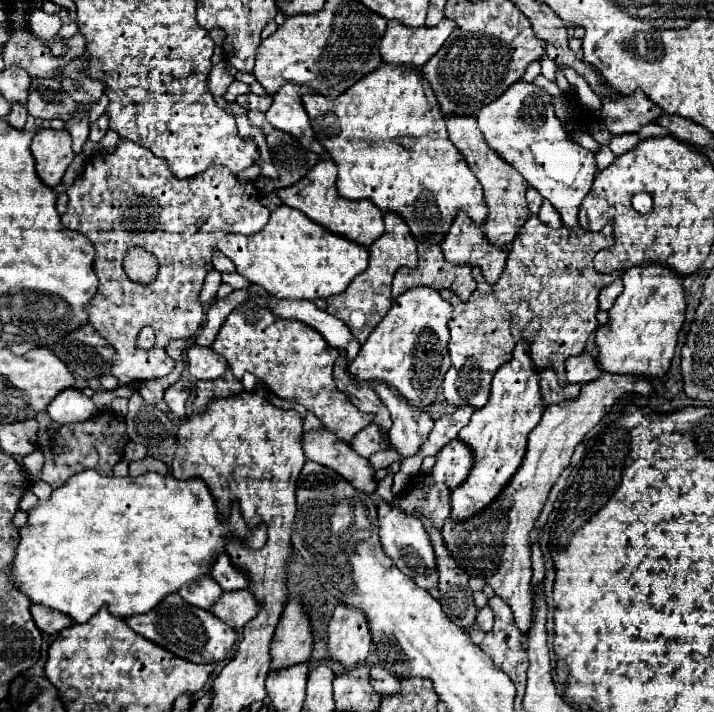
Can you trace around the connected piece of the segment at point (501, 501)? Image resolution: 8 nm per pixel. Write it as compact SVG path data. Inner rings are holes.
M601 374L601 378L597 378L597 380L593 380L591 384L585 384L583 388L581 388L581 394L579 394L579 398L577 400L569 400L569 402L565 402L565 404L553 404L553 406L547 406L545 408L545 412L543 412L543 418L541 418L541 422L537 424L537 428L529 434L529 446L527 446L527 454L525 454L525 460L523 460L523 464L521 464L521 468L517 470L517 474L513 476L513 480L503 488L503 492L499 494L499 498L491 504L491 506L487 506L485 510L481 510L479 514L475 514L473 518L469 518L469 520L465 520L465 522L459 522L459 524L453 524L453 520L451 518L447 518L447 522L443 524L443 530L441 530L441 534L443 534L443 538L445 538L445 544L447 544L447 548L451 550L451 556L455 558L455 562L457 562L457 566L461 568L461 570L465 570L469 576L481 576L481 578L485 578L487 580L487 584L495 590L495 594L499 596L499 598L503 598L503 602L505 604L509 604L509 608L511 608L511 612L513 612L513 620L515 620L515 626L519 628L519 632L523 634L523 638L525 638L525 634L527 634L527 630L531 628L531 592L529 592L529 588L531 588L531 546L529 546L529 532L531 532L531 528L535 526L535 520L537 520L537 516L539 516L539 512L541 512L541 508L543 508L543 504L545 504L545 500L547 500L547 496L549 496L549 490L551 490L551 486L555 484L555 480L559 478L559 474L569 466L569 460L571 460L571 454L573 454L573 450L575 450L575 446L583 440L583 436L613 408L613 404L615 404L615 400L621 396L621 394L625 394L625 392L639 392L641 396L647 396L649 392L651 392L651 382L649 380L645 380L645 378L637 378L637 376L619 376L619 374Z

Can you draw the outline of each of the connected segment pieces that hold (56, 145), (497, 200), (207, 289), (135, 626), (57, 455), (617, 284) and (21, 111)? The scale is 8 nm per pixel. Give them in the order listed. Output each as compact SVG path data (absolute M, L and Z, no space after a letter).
M37 130L31 142L31 154L35 158L37 176L45 186L55 188L71 160L71 134L67 130Z
M459 116L447 118L447 132L449 132L451 142L463 154L463 158L467 160L467 166L473 170L473 174L477 176L477 180L483 186L485 202L489 206L489 218L481 230L493 246L505 248L509 242L515 240L515 236L519 234L519 228L529 218L529 208L527 208L527 200L525 200L527 182L521 178L519 172L515 172L511 168L511 164L503 162L499 156L495 156L495 152L491 152L491 148L487 148L483 134L477 128L475 118L471 118L471 116L469 118L467 116L465 118L459 118Z
M211 268L209 274L207 274L207 278L205 278L205 286L203 286L203 290L201 290L199 300L201 300L203 304L211 302L211 300L215 298L215 294L217 294L219 284L221 284L221 274L219 274L215 268Z
M169 594L167 598L163 598L163 602L159 602L159 606L155 606L155 610L125 618L125 622L131 630L141 634L143 638L195 664L213 664L213 662L223 660L231 652L237 640L237 632L233 628L229 628L209 610L187 604L179 594Z
M99 410L95 416L91 416L85 422L77 422L77 424L55 424L51 422L49 414L35 414L37 422L39 422L39 450L45 456L43 462L43 470L41 470L41 480L45 480L51 488L59 488L65 484L65 480L69 480L73 474L77 474L79 470L97 470L103 476L109 476L113 466L123 458L123 450L125 444L129 442L127 436L127 424L123 418L117 416L117 412L109 410Z
M617 278L615 282L611 282L609 286L605 286L601 292L599 292L599 308L601 310L609 310L615 302L615 298L623 292L623 282L621 278Z
M13 104L11 112L5 116L5 122L17 130L23 130L25 126L25 120L27 120L27 110L23 104Z

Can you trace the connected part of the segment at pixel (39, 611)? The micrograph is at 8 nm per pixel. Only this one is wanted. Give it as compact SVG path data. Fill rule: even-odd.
M37 604L31 606L31 614L33 614L33 620L39 626L39 630L43 634L49 634L49 636L61 632L67 624L73 624L73 620L67 614L61 614L57 610L51 610L51 608L45 608L45 606L37 606Z

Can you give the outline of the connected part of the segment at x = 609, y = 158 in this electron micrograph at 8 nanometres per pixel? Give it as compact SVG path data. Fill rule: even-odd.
M601 146L601 150L595 154L595 160L597 160L597 168L601 170L601 168L607 168L615 160L615 156L611 154L611 150L607 146Z

